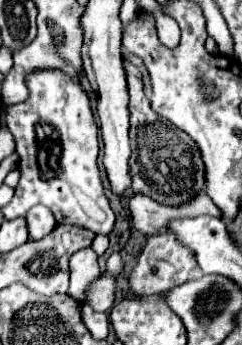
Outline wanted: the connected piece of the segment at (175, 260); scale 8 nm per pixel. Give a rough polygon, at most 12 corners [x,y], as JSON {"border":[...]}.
{"border":[[167,233],[151,235],[129,275],[135,295],[189,279],[197,261]]}

